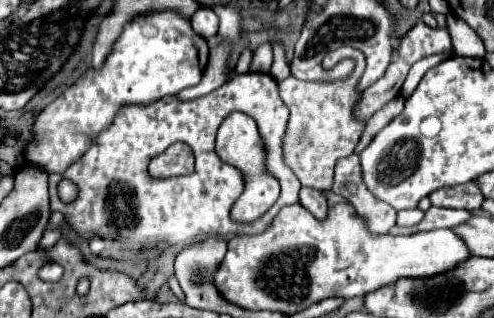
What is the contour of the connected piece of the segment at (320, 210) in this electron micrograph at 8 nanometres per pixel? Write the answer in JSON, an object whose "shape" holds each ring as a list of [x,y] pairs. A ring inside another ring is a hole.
{"shape":[[[301,188],[301,194],[299,194],[299,202],[319,220],[327,218],[327,200],[323,196],[323,192],[319,190],[313,190],[313,188]]]}

